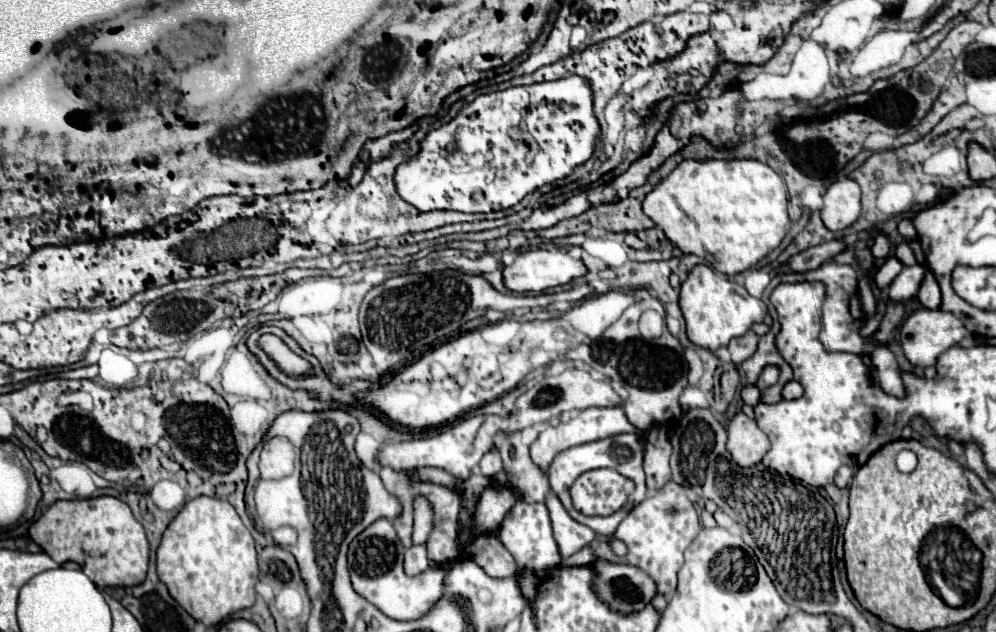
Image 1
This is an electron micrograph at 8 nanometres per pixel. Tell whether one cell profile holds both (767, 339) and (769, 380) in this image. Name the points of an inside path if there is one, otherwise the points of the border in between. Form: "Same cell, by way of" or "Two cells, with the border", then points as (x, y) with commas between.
Two cells, with the border (756, 385), (764, 368), (777, 366), (779, 368), (779, 380), (772, 390)

